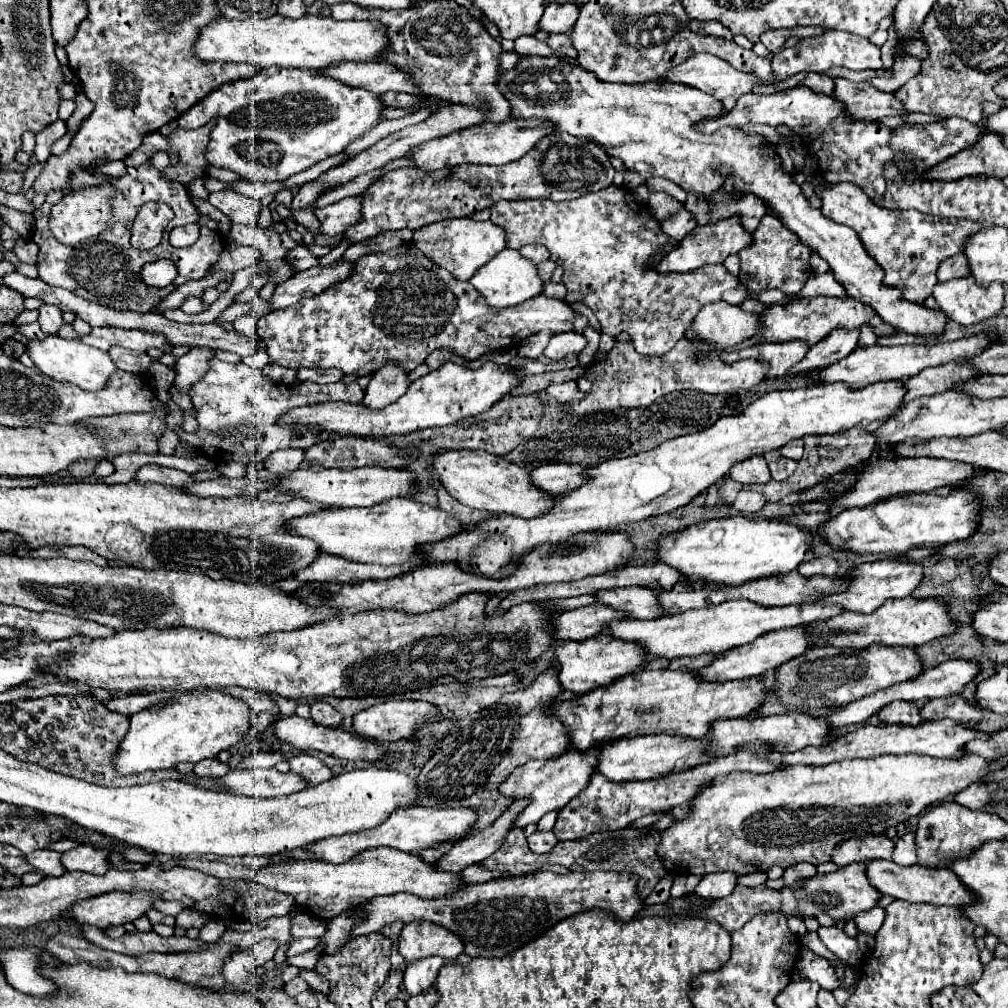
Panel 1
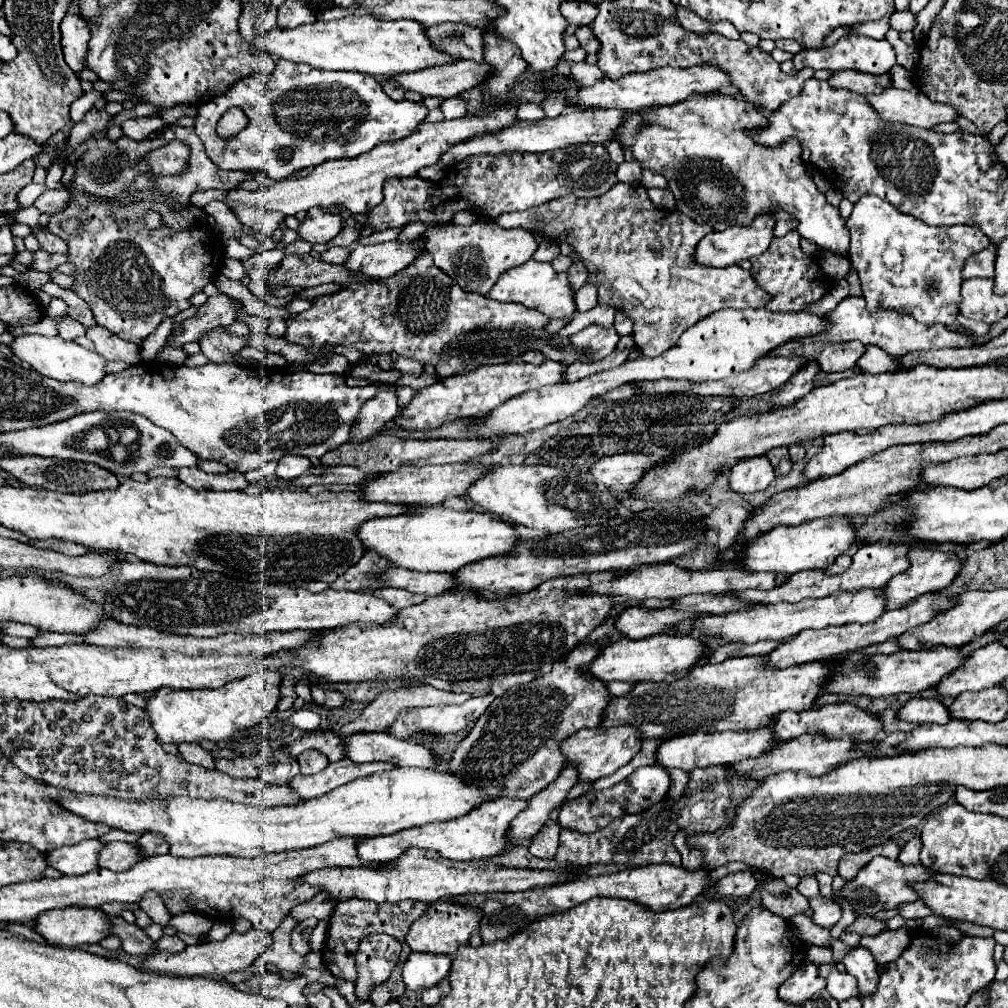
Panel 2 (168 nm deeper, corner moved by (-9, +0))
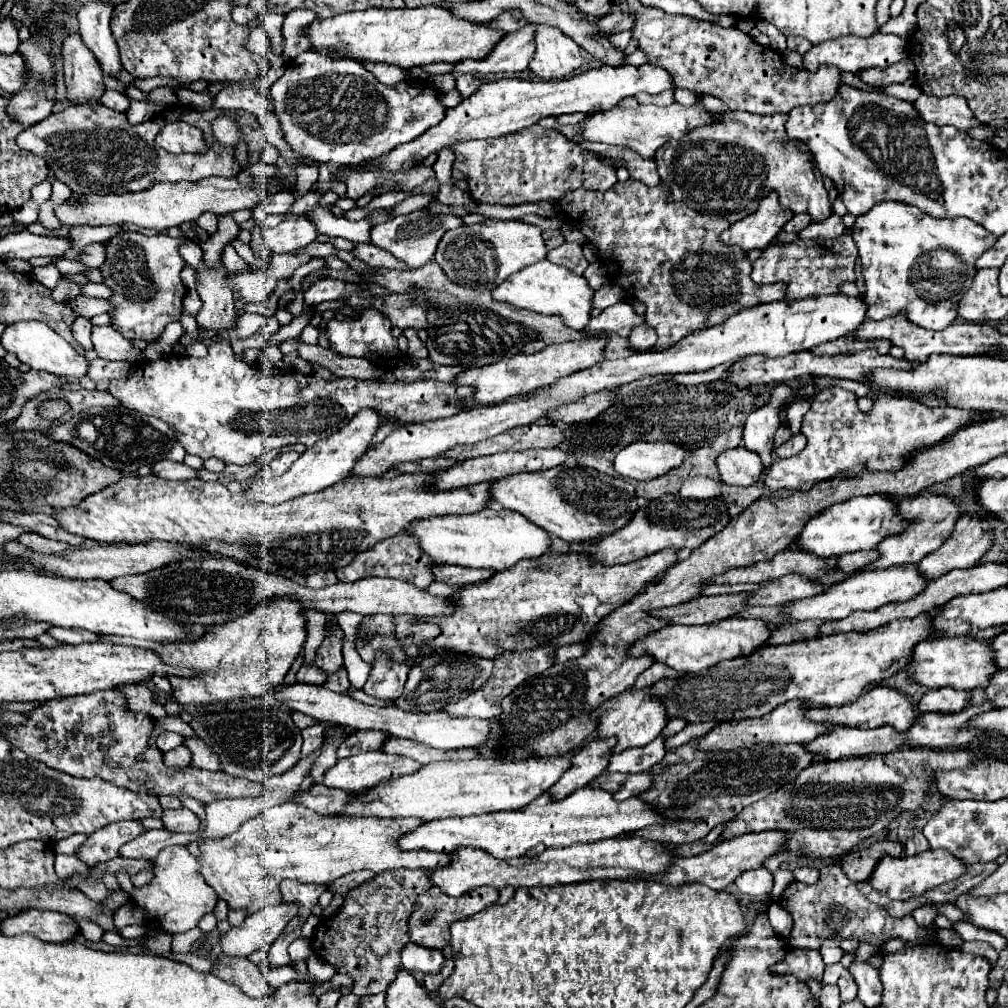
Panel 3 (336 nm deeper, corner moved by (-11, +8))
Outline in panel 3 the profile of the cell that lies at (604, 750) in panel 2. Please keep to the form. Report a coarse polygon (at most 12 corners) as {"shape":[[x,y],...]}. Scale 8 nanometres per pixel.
{"shape":[[628,688],[592,712],[614,754],[646,746],[668,724],[650,688]]}

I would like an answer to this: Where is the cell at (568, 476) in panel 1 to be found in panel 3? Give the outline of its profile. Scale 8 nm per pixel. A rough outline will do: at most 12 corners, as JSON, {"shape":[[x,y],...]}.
{"shape":[[632,442],[614,458],[618,474],[654,480],[678,468],[684,446]]}

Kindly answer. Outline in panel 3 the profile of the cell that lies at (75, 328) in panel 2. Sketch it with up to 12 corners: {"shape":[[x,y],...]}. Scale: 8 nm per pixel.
{"shape":[[88,318],[72,324],[72,334],[84,350],[92,350]]}

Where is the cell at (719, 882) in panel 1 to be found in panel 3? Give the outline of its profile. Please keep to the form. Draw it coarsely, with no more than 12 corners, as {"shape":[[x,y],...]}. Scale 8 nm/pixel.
{"shape":[[756,868],[740,874],[734,884],[742,894],[772,892],[770,870]]}

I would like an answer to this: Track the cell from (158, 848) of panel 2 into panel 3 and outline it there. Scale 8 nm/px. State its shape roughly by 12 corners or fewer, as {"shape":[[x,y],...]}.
{"shape":[[188,808],[166,810],[170,832],[196,832],[200,818]]}

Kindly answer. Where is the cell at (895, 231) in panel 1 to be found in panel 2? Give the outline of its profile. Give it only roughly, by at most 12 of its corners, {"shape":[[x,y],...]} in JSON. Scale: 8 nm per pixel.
{"shape":[[878,196],[846,226],[868,310],[954,324],[960,270],[988,248]]}

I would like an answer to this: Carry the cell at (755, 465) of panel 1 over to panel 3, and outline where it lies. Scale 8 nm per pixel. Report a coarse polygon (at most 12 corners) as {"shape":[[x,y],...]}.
{"shape":[[744,446],[716,458],[720,480],[752,486],[764,474],[760,456]]}

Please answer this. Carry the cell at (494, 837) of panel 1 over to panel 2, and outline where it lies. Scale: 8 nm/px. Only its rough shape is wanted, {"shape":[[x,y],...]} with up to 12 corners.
{"shape":[[564,768],[528,808],[512,820],[512,840],[530,840],[576,784]]}

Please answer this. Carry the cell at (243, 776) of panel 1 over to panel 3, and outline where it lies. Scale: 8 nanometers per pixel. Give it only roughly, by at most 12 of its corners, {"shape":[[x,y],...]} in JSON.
{"shape":[[364,752],[338,760],[324,784],[362,792],[416,772],[404,756]]}

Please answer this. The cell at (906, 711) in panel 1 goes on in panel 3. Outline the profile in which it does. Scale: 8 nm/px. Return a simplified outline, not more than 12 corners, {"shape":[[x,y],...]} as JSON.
{"shape":[[928,690],[918,702],[922,714],[954,714],[968,702],[966,690]]}

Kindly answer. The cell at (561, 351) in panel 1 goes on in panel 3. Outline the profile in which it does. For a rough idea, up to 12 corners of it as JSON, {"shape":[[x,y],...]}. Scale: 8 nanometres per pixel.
{"shape":[[618,302],[592,318],[588,328],[630,336],[644,324],[628,302]]}

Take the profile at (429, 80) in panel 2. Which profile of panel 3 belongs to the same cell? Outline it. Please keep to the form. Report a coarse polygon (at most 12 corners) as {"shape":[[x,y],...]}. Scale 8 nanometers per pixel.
{"shape":[[536,24],[506,34],[484,60],[456,64],[460,74],[516,74],[534,56]]}

